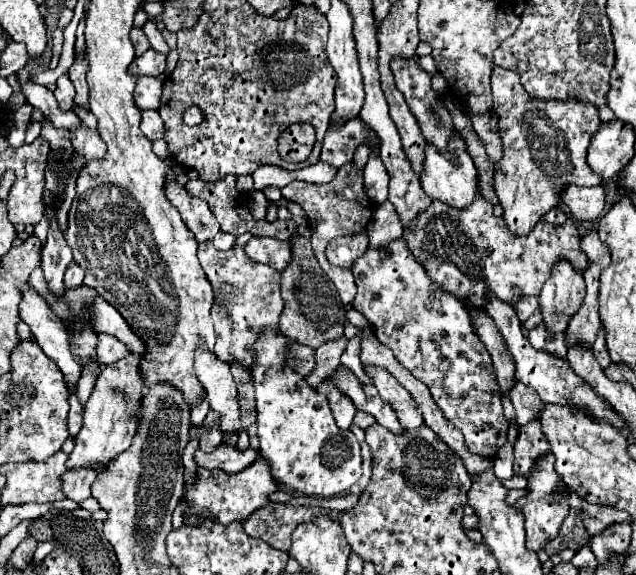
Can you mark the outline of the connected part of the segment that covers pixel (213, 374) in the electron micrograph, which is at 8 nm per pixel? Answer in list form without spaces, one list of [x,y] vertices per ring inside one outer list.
[[[200,346],[194,358],[194,370],[208,394],[210,408],[218,412],[222,418],[220,422],[222,434],[228,436],[238,432],[242,426],[240,426],[238,394],[236,394],[232,372],[230,372],[230,364],[218,360],[212,352]]]

